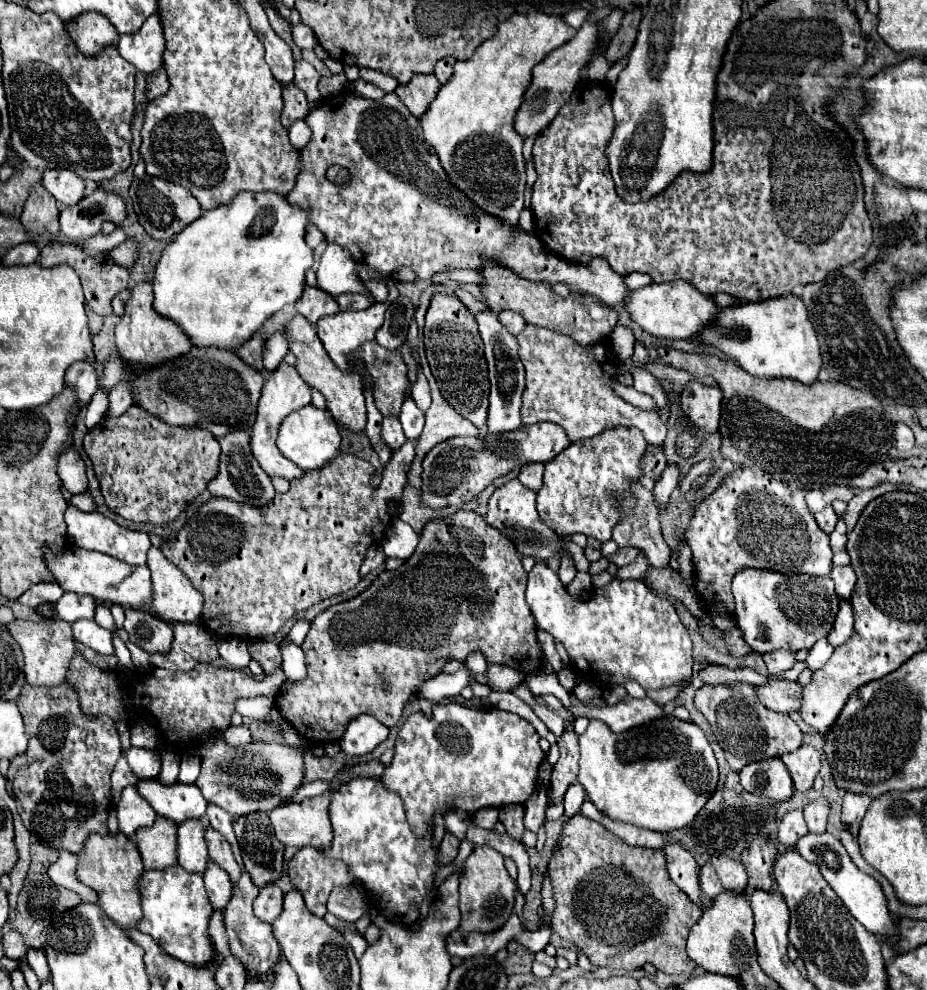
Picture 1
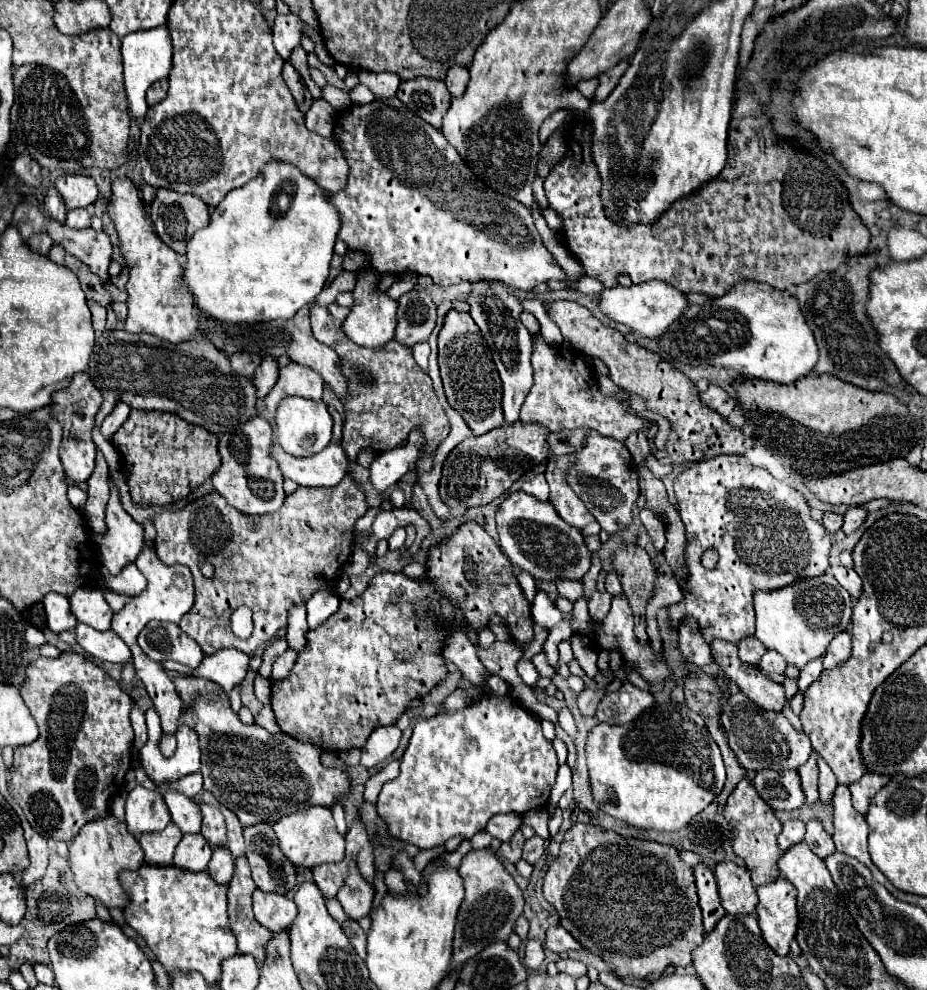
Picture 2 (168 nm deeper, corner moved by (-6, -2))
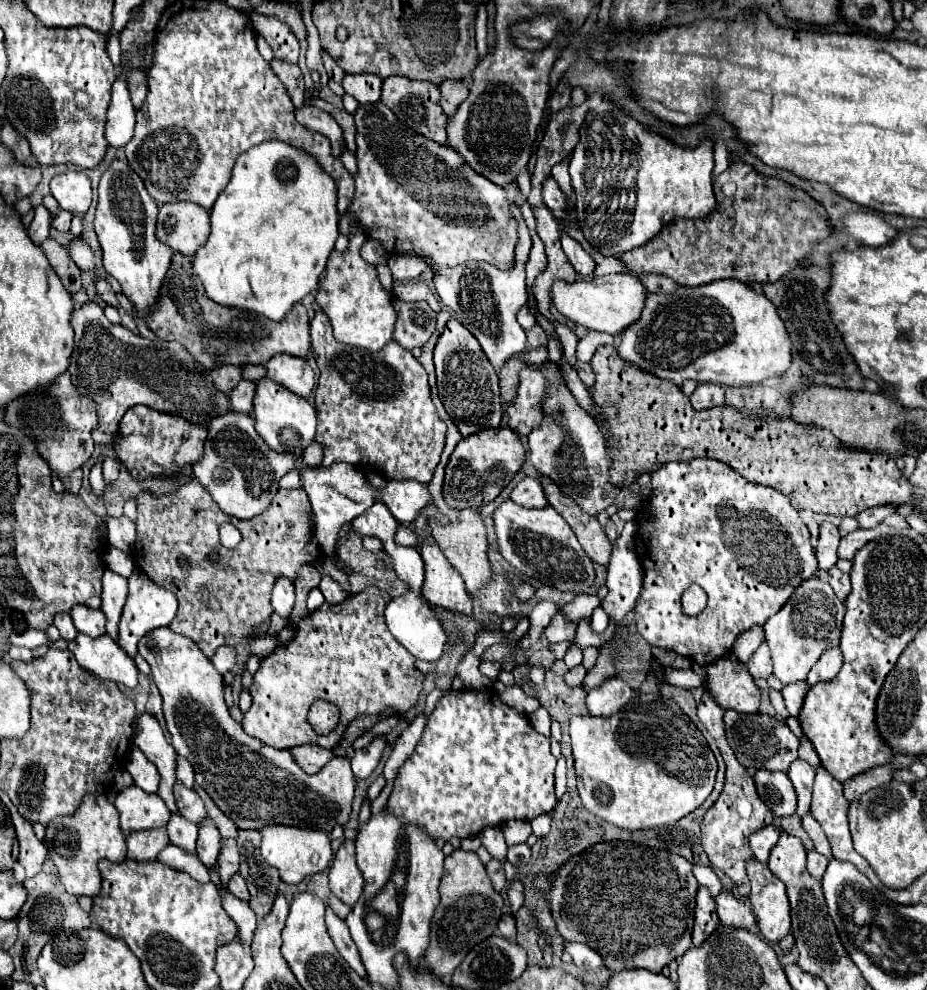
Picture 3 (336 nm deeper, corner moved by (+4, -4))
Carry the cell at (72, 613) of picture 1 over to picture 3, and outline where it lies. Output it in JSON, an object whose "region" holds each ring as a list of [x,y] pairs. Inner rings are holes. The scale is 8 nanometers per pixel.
{"region":[[[76,606],[76,608],[72,608],[70,616],[72,616],[78,632],[88,634],[90,638],[98,638],[106,632],[104,630],[106,616],[104,616],[102,610],[94,610],[94,608],[88,608],[88,606]]]}

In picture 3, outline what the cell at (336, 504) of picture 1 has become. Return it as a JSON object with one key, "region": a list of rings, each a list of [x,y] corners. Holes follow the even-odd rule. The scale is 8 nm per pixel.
{"region":[[[194,476],[170,494],[154,496],[148,490],[142,490],[136,496],[136,502],[136,542],[130,548],[130,556],[140,572],[144,572],[154,584],[160,584],[162,588],[176,594],[178,612],[168,628],[176,634],[192,638],[208,658],[212,658],[220,646],[236,646],[242,640],[248,640],[264,624],[264,620],[272,616],[270,592],[278,574],[290,576],[294,580],[302,564],[312,564],[322,556],[314,536],[314,516],[310,510],[310,500],[304,490],[278,490],[266,512],[250,520],[238,520],[220,512],[210,492]],[[222,522],[232,522],[242,534],[242,542],[234,550],[228,550],[220,544],[218,528]],[[212,552],[218,554],[216,562],[210,562]],[[180,558],[186,558],[186,562],[190,564],[188,570],[180,566]]]}

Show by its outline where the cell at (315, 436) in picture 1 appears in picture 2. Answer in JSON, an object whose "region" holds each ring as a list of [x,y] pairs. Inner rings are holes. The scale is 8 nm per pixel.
{"region":[[[286,398],[280,402],[276,412],[276,440],[290,456],[306,458],[322,452],[332,442],[332,416],[326,410],[322,400],[308,400],[308,398]]]}

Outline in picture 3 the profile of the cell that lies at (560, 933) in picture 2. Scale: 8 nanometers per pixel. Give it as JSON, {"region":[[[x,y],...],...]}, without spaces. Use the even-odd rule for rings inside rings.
{"region":[[[566,942],[566,948],[564,948],[572,958],[574,958],[574,964],[582,970],[598,970],[604,966],[604,960],[598,952],[594,952],[592,948],[588,948],[586,944],[578,944],[578,942]]]}

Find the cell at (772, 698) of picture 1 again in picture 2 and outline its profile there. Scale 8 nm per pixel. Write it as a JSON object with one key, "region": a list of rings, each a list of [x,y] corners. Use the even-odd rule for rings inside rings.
{"region":[[[712,640],[712,658],[718,658],[720,668],[724,674],[740,686],[740,690],[760,708],[772,710],[772,712],[782,712],[784,704],[788,702],[786,690],[782,684],[772,682],[768,676],[764,676],[756,666],[744,664],[738,658],[738,648],[736,644],[730,644],[726,640]]]}

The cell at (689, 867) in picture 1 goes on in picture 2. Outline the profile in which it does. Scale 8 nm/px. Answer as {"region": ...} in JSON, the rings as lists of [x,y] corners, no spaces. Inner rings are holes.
{"region":[[[696,864],[694,882],[696,882],[698,898],[700,898],[700,908],[704,914],[704,930],[710,932],[716,926],[716,922],[726,914],[718,898],[718,888],[716,888],[712,870],[708,870],[704,864]]]}

